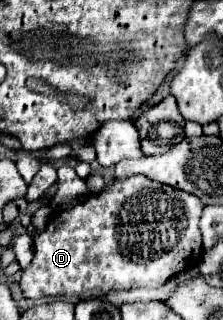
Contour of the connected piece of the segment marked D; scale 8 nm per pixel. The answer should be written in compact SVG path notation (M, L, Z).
M133 175L123 181L111 179L103 193L89 195L83 203L53 215L47 223L47 229L35 237L35 257L21 277L23 295L27 299L91 299L103 297L111 291L159 287L169 277L195 267L201 261L201 211L203 203L197 199L197 195L151 181L145 175Z

